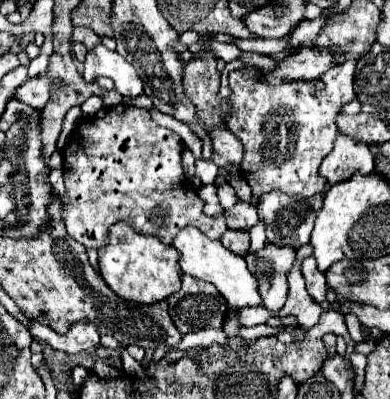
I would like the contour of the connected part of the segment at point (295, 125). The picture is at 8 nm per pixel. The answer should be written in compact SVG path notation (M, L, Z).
M344 62L328 70L322 80L326 84L324 92L316 92L306 82L282 82L278 86L270 86L262 74L258 74L256 68L240 68L230 72L230 114L226 114L226 128L234 132L242 146L244 146L244 158L240 164L240 172L246 178L248 186L252 188L254 196L262 196L270 190L280 190L288 196L304 196L312 198L326 186L326 178L318 174L320 162L326 158L326 154L332 150L334 138L338 134L338 126L334 124L334 118L340 112L340 106L354 100L354 68L356 62Z

